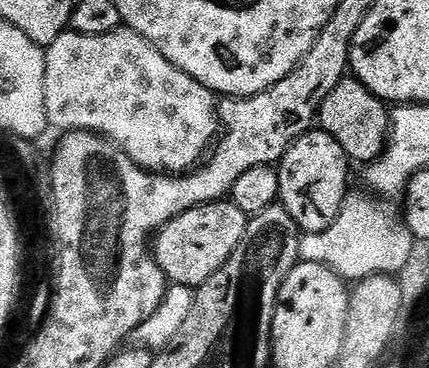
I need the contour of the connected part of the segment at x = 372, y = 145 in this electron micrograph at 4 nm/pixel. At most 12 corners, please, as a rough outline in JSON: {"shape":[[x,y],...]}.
{"shape":[[352,76],[323,100],[320,129],[350,163],[374,162],[390,107]]}

